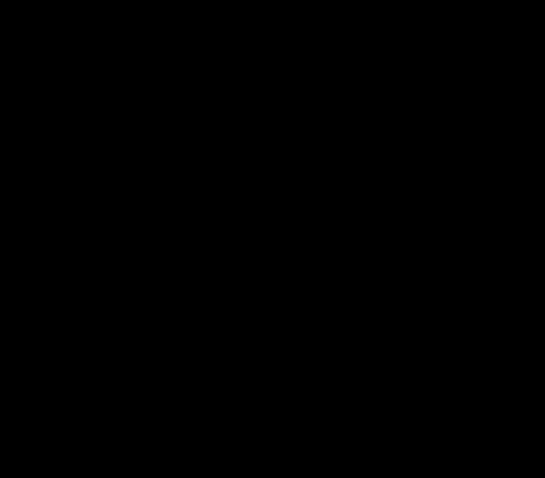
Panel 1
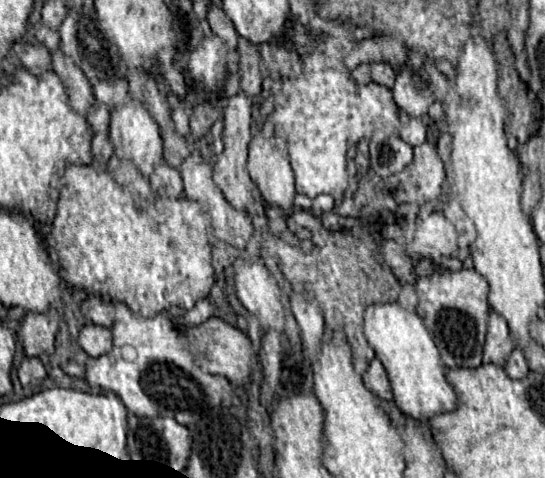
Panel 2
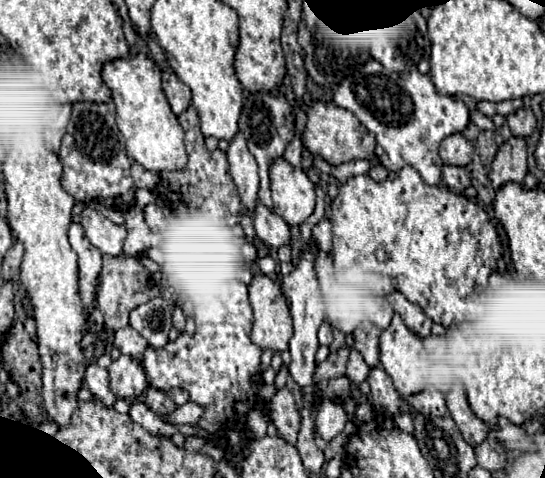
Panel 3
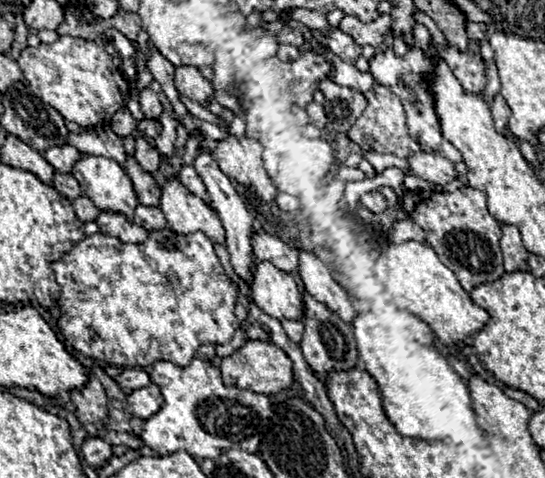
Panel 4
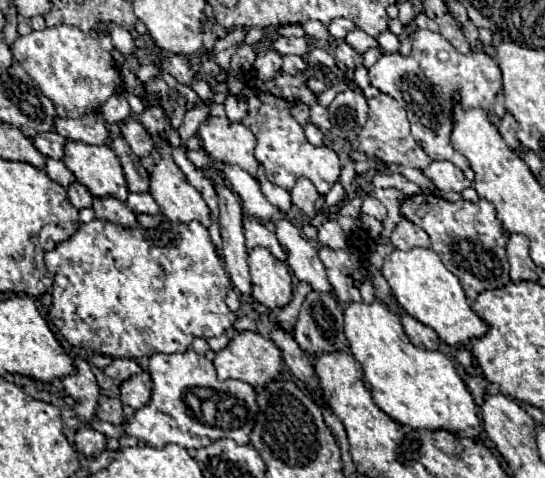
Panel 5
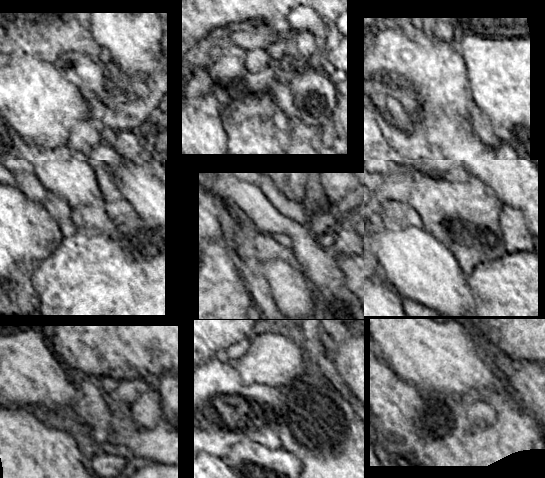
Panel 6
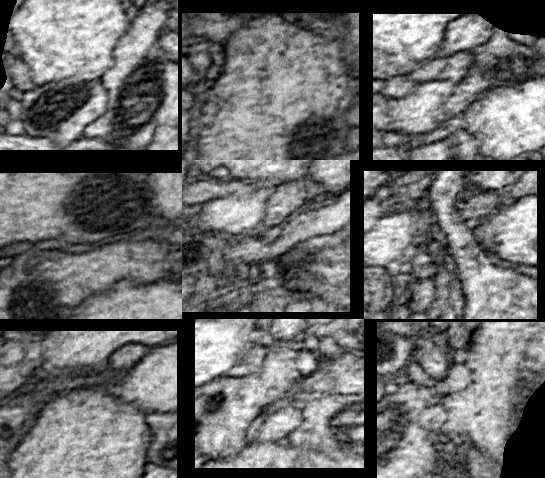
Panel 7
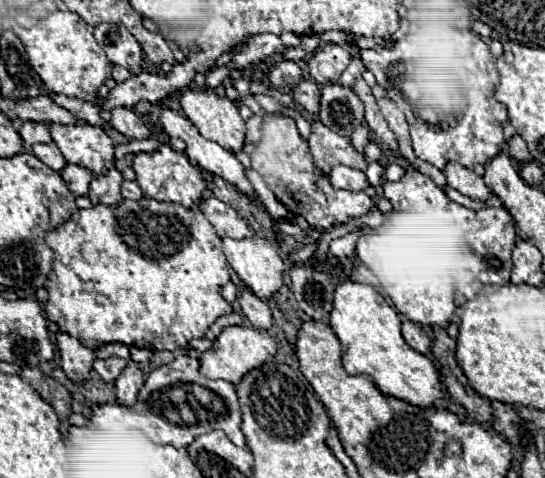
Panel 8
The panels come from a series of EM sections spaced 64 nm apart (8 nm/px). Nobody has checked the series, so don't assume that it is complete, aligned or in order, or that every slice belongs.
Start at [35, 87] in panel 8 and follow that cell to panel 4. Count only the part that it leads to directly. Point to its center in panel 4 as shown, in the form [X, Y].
[25, 116]

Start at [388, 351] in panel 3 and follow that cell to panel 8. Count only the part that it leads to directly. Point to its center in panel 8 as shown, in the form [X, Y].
[86, 145]

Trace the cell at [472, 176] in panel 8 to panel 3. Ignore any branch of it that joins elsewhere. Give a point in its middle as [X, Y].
[109, 237]

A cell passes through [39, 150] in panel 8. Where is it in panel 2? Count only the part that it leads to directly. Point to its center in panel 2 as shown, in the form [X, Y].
[99, 118]

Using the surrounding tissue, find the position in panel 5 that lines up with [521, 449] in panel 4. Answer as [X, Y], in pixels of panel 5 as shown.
[528, 457]

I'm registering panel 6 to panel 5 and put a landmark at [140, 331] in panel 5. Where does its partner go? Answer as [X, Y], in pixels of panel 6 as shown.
[147, 351]

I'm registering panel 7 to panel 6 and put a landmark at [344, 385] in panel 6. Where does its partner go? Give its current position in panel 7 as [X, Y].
[115, 243]

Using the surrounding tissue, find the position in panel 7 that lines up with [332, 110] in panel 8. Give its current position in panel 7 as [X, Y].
[387, 341]

